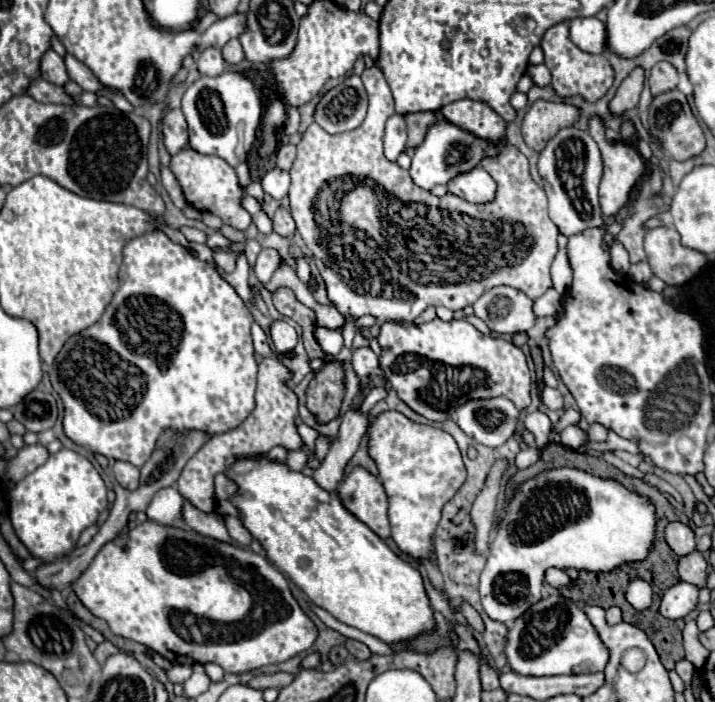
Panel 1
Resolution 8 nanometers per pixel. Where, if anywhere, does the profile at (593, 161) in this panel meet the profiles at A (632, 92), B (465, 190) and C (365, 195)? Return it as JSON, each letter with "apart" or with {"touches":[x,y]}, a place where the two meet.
{"A":"apart","B":"apart","C":{"touches":[548,209]}}

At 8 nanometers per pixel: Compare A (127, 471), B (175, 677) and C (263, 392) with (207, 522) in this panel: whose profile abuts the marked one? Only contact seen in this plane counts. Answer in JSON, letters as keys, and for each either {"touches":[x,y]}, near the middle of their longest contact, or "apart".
{"A":"apart","B":"apart","C":{"touches":[197,507]}}

